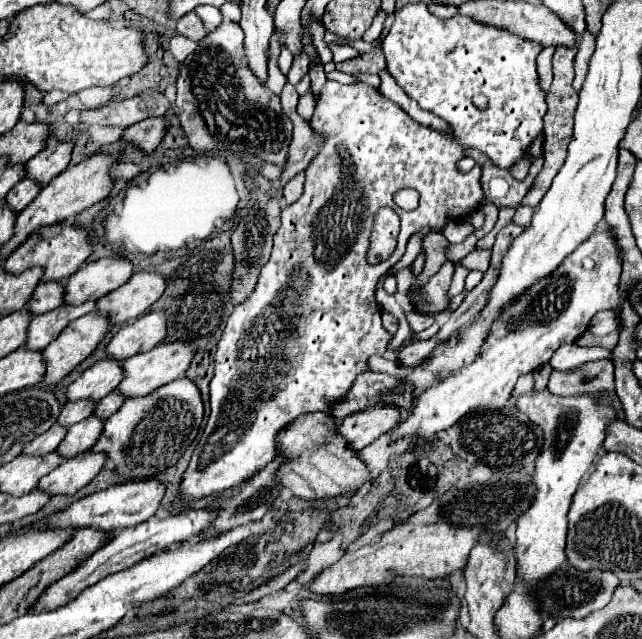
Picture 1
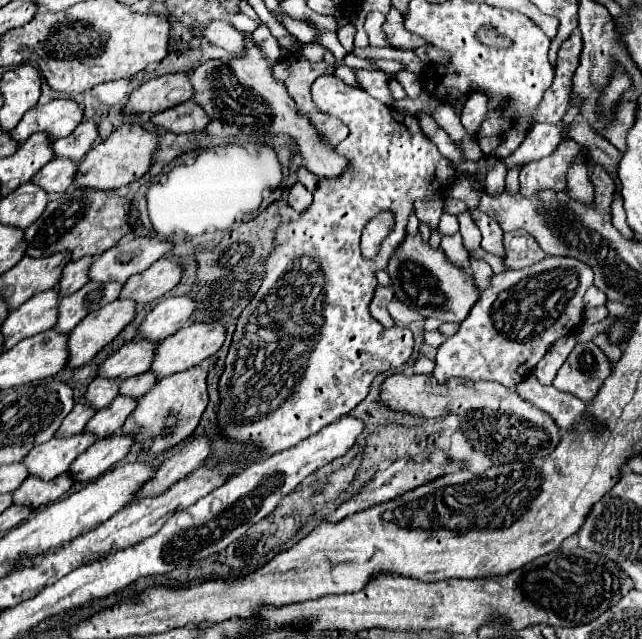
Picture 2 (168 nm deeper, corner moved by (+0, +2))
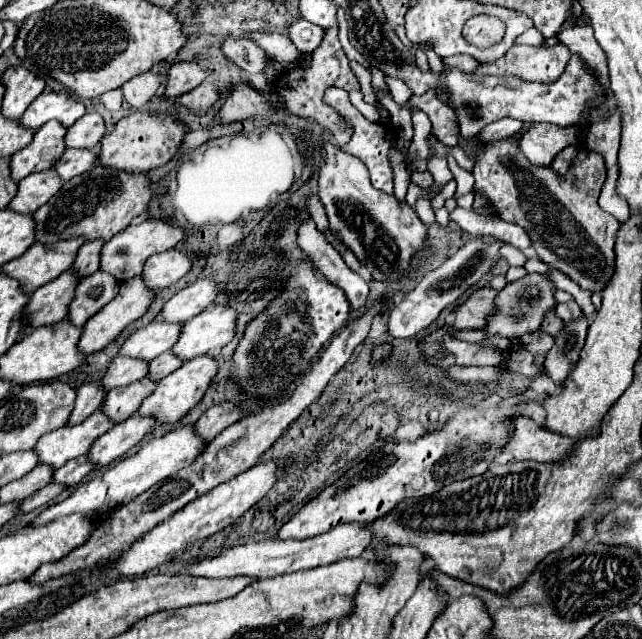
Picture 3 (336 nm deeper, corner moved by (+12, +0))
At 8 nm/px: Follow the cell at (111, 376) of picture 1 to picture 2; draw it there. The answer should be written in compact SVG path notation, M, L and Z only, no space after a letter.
M132 340L124 344L98 366L98 376L104 376L108 380L126 380L146 372L154 356L154 346L156 344L148 340Z

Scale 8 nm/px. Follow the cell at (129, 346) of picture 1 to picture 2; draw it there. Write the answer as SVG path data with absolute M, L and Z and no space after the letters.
M176 296L176 298L162 300L146 314L146 318L138 328L136 338L160 342L166 336L172 336L188 322L194 308L196 308L196 302L190 296Z

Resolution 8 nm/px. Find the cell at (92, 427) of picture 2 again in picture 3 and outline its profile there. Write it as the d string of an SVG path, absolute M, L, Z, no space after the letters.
M142 378L138 382L128 384L128 386L112 388L106 394L102 410L114 422L124 422L126 418L130 418L140 408L140 402L144 398L148 398L148 394L152 394L152 390L156 390L156 382L150 378Z

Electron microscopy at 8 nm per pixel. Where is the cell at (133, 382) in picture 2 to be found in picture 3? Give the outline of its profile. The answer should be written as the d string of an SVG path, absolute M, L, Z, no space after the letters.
M172 350L156 356L152 362L150 362L150 372L148 376L154 378L154 380L162 380L164 376L172 374L174 370L178 370L182 366L182 362L176 358L176 354L172 354Z

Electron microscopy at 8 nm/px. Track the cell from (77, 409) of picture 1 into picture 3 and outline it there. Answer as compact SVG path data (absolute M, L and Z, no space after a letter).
M116 356L106 372L106 376L100 380L104 388L116 388L116 386L128 386L136 380L142 380L148 374L148 360L140 360L140 358L124 358L124 356Z

